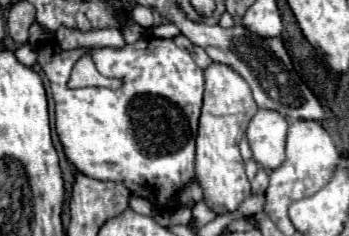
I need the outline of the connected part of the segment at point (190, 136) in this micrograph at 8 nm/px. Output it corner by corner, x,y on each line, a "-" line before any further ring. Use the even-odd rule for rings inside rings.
142,37
136,43
124,47
98,47
98,49
60,49
56,41
42,43
38,47
38,63
50,81
56,113
56,133
64,147
66,159
86,177
100,181
122,181
132,195
148,199
156,209
172,209
172,197
184,185
194,179
194,151
196,151
196,129
204,93
204,71
194,63
188,51
174,45
172,39
-
80,55
90,55
96,69
122,81
122,87
112,91
104,87
68,89
70,71

